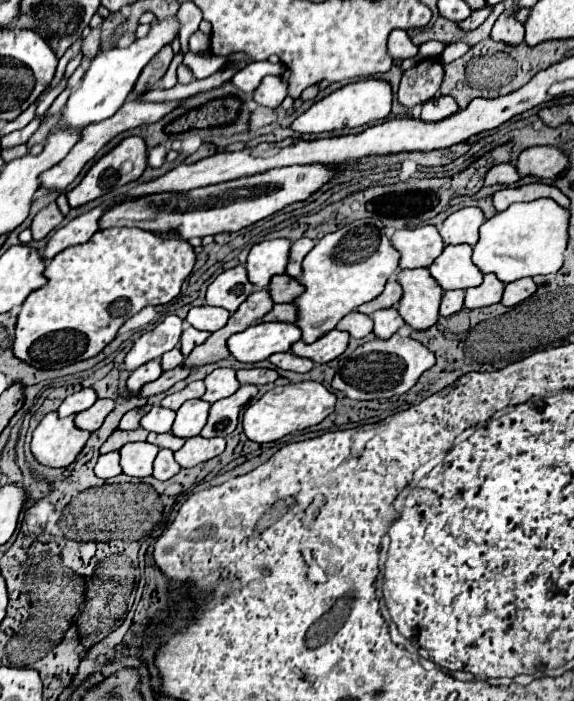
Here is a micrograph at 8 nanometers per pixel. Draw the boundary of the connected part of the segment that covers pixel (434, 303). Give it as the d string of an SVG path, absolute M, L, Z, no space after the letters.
M429 269L399 271L399 283L403 287L403 299L397 305L403 321L415 331L427 331L439 319L439 301L443 291L437 291L437 283L429 279Z

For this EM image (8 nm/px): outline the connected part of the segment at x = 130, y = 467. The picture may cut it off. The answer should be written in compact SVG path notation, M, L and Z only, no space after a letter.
M129 443L121 447L121 469L129 477L149 477L153 469L153 459L157 457L159 447L153 447L151 443Z

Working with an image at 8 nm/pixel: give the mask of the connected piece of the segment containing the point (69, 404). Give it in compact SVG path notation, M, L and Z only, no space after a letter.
M87 387L87 389L81 389L81 391L69 395L69 397L61 403L61 407L57 409L57 415L59 415L59 417L77 415L77 413L89 409L95 401L97 401L97 395L95 395L93 389L89 389L89 387Z

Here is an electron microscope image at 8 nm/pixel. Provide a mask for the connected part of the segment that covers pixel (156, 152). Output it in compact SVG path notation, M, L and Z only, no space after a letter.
M157 145L157 147L153 147L153 149L147 153L147 167L157 169L157 167L161 167L163 163L165 163L165 149L163 149L161 145Z

